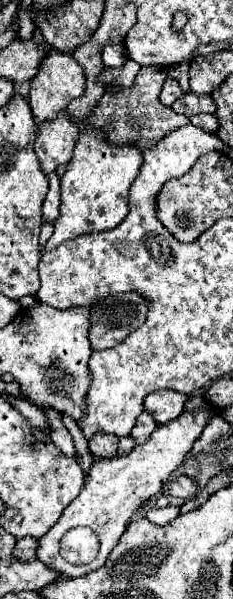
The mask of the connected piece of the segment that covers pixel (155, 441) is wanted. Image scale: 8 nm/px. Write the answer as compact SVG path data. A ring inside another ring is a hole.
M184 411L178 419L156 427L152 437L144 445L136 445L128 455L114 457L114 459L94 459L92 457L92 467L86 475L86 483L84 483L80 495L64 509L58 523L46 535L36 539L38 541L36 559L42 561L46 567L62 567L64 579L82 577L82 575L102 567L108 553L116 547L118 539L122 537L130 517L138 511L142 501L158 495L164 489L164 483L168 481L170 473L184 461L186 453L192 449L192 443L202 433L206 421L208 421L206 411ZM80 525L96 531L98 539L100 539L100 553L92 563L78 567L68 563L60 555L58 543L66 531L80 527Z

